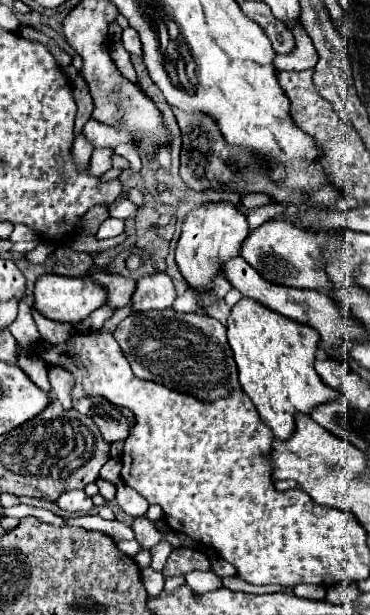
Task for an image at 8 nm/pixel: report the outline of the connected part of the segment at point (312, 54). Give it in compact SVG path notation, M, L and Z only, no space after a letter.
M301 24L290 26L294 38L296 38L296 50L288 56L278 56L274 58L276 70L304 70L304 68L314 68L318 62L318 54L312 46L312 40L308 38L306 30Z

